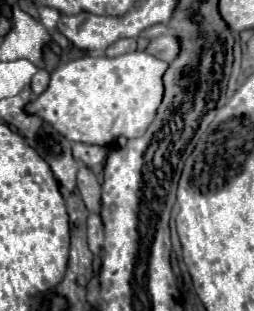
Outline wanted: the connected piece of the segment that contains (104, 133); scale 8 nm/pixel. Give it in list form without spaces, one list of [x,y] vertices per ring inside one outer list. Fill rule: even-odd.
[[[146,51],[124,53],[118,57],[80,57],[52,71],[44,93],[26,105],[26,113],[50,123],[68,141],[108,145],[118,137],[140,137],[154,119],[162,101],[162,75],[168,63]]]

